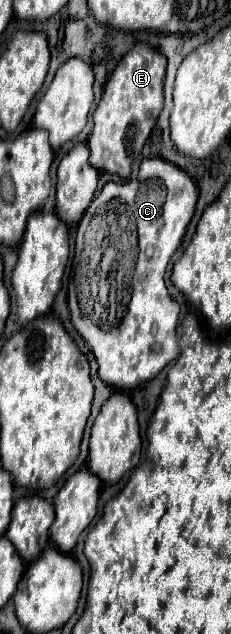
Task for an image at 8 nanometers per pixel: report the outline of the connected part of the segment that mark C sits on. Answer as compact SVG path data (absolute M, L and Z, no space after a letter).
M144 158L140 162L140 174L138 178L126 182L126 184L118 184L118 182L108 182L102 192L92 200L92 204L88 206L88 210L84 212L82 220L78 222L76 228L76 252L74 252L74 290L76 290L76 300L70 302L70 318L72 324L76 326L76 330L82 334L82 338L86 340L86 344L90 346L90 350L96 356L98 362L98 376L110 384L116 386L118 390L132 390L138 388L146 382L150 382L152 378L156 378L170 362L176 360L178 356L178 334L176 334L176 326L178 326L178 316L180 316L180 306L178 302L168 294L166 284L164 284L164 272L166 266L174 254L174 250L180 246L182 236L194 216L194 208L196 208L196 200L198 200L198 188L192 182L192 178L180 170L178 166L162 160L162 158Z

